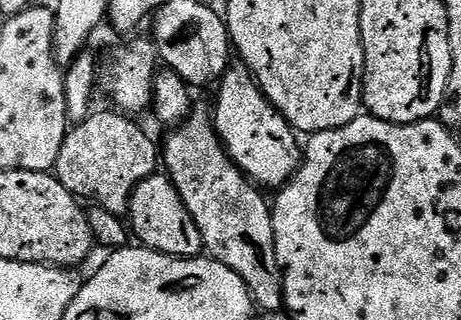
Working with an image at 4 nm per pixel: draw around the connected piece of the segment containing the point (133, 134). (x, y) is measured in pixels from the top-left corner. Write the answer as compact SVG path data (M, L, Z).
M97 111L91 112L90 115L78 124L75 124L73 128L69 130L64 139L64 147L60 147L60 159L54 164L53 172L56 174L57 179L60 183L64 183L64 187L68 187L68 191L73 197L79 199L85 199L94 201L93 203L97 208L103 209L104 211L112 211L112 215L117 217L125 218L130 212L130 197L136 191L136 187L144 179L155 176L160 169L160 149L154 146L154 141L137 125L135 118L133 116L127 115L121 111L113 111L114 113L97 113Z

